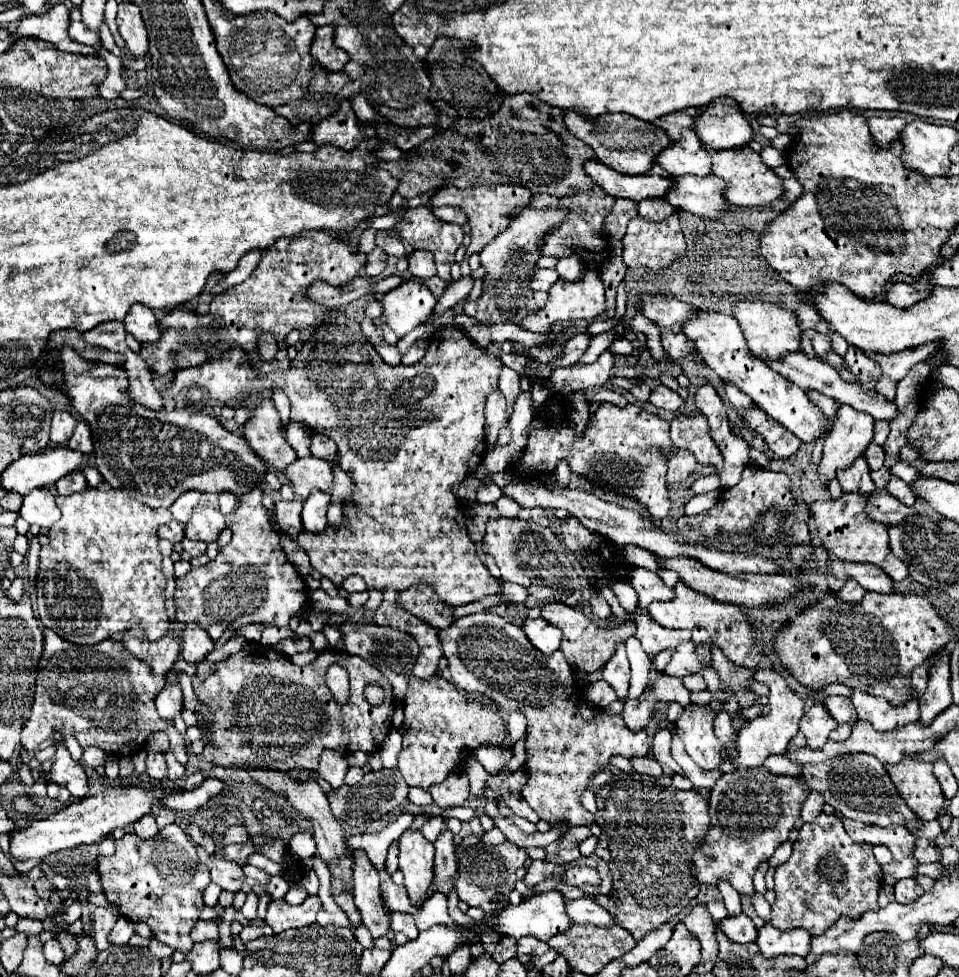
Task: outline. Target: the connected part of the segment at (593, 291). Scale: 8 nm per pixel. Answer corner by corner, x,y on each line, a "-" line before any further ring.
587,270
587,274
581,280
569,282
559,278
551,290
549,290
549,300
545,304
543,310
531,314
525,322
521,322
523,328
533,330
533,332
551,332
551,324
555,322
569,322
569,320
595,320
599,314
605,312
605,292
603,292
603,282
599,278
599,274
591,274
591,270

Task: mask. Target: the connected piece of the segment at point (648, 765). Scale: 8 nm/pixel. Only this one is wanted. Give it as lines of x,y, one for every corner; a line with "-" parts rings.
633,758
631,764
633,764
633,770
639,772
639,774
647,774
647,776
653,776
653,778
661,778
661,776
663,776
663,770
657,761
655,764
653,760

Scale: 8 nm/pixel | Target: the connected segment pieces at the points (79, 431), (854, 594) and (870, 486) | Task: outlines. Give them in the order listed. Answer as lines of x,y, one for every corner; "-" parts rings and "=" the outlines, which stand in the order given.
77,422
77,428
69,440
71,450
79,450
79,452
93,452
93,442
91,442
91,428
87,426
87,422
=
845,582
843,588
837,592
837,596
845,602
859,602
863,598
863,594
865,594
865,590
857,582
=
859,456
847,470
839,470
837,480
841,482
843,492
871,494
875,490
875,482
871,480
871,470
865,456

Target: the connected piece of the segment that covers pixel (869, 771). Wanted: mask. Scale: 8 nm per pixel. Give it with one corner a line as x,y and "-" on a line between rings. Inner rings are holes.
843,754
821,764
805,764
801,774
807,780
809,788
821,792
825,802
845,818
877,826
889,826
889,820
891,824
921,822
921,818
915,818
915,814
911,814
911,810
903,806
903,798
899,798
899,792
895,790
885,766
869,754

